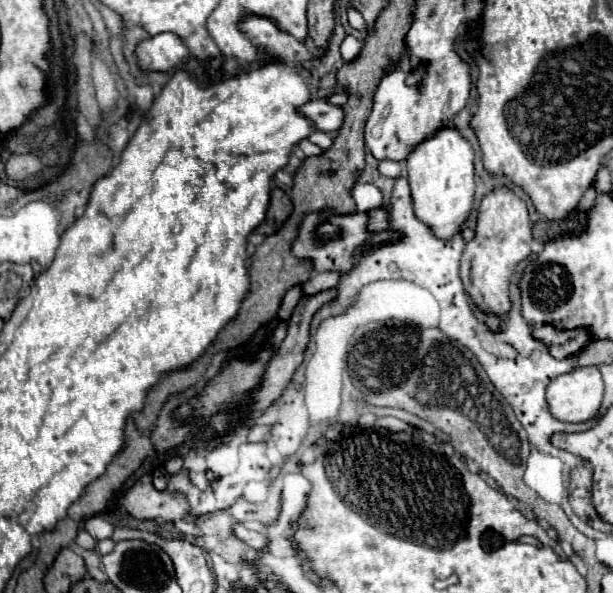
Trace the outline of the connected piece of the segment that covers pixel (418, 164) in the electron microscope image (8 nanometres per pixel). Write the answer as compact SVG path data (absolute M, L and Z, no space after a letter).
M443 126L439 132L419 142L411 156L407 156L407 178L415 214L421 222L431 226L437 238L451 238L461 230L473 206L473 148L455 126Z

